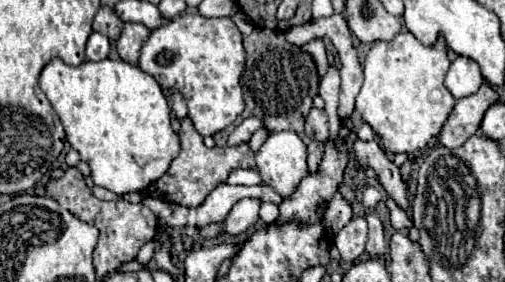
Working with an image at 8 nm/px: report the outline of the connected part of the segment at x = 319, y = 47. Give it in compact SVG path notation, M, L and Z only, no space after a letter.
M312 40L312 42L304 44L302 50L308 52L308 54L314 58L316 68L318 68L318 76L322 78L322 76L326 74L326 70L328 70L328 60L326 60L326 48L324 48L324 42L322 42L322 40Z

